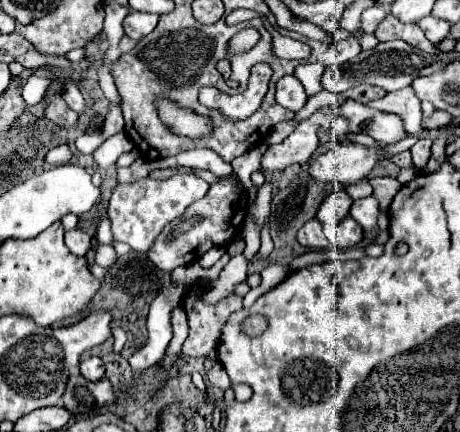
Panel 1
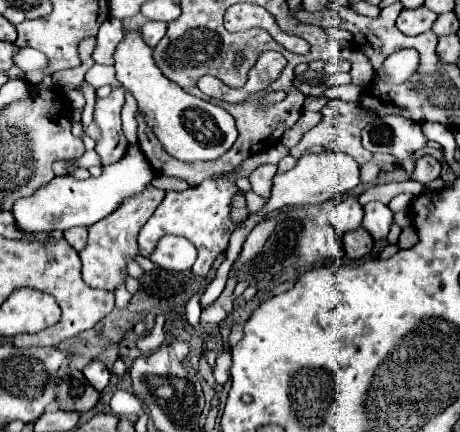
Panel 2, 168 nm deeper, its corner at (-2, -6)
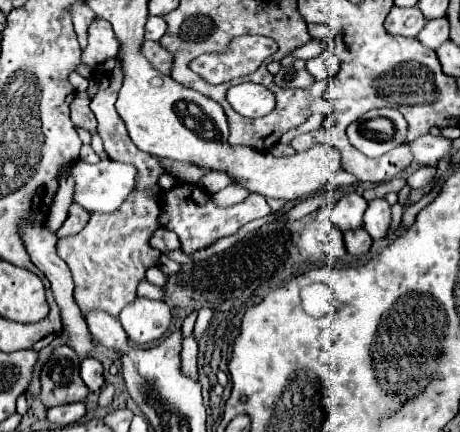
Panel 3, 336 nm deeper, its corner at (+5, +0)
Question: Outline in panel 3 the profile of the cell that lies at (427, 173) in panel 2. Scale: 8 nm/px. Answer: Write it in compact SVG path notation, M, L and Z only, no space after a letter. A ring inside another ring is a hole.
M421 167L413 175L407 177L407 183L409 183L411 189L419 189L419 187L429 185L433 181L433 177L435 177L435 169L433 167Z

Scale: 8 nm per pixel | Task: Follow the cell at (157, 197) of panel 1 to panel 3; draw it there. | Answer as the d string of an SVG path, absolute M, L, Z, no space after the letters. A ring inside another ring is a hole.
M191 183L177 185L169 191L165 191L161 197L161 227L173 229L179 235L185 253L205 249L221 237L235 235L239 231L239 227L243 227L245 223L249 223L253 219L261 219L269 213L271 213L271 207L267 205L265 197L261 197L261 195L249 195L245 201L241 201L233 207L217 207L217 205L213 205L209 193L205 193L199 185L191 185Z

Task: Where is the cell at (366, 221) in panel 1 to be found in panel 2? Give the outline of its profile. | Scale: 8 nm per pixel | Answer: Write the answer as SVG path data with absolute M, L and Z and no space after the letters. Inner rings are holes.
M370 201L368 205L364 205L364 219L362 219L362 227L370 231L370 235L380 241L386 239L390 223L392 223L392 211L388 205L380 203L380 201Z

